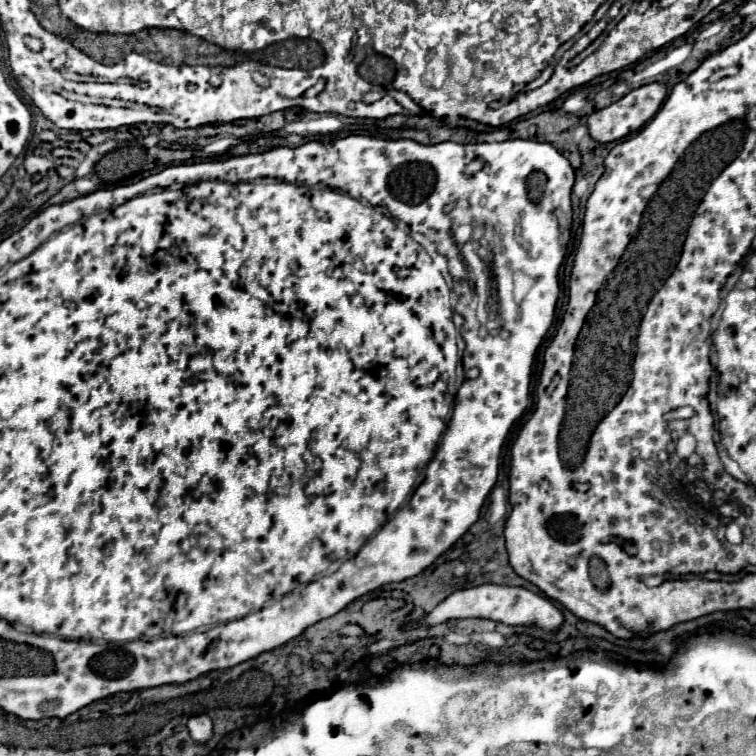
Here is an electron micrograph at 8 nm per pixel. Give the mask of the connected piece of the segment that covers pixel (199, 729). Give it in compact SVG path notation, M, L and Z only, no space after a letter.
M196 715L188 721L188 731L192 735L192 739L198 743L198 745L204 745L212 739L212 721L208 715Z

